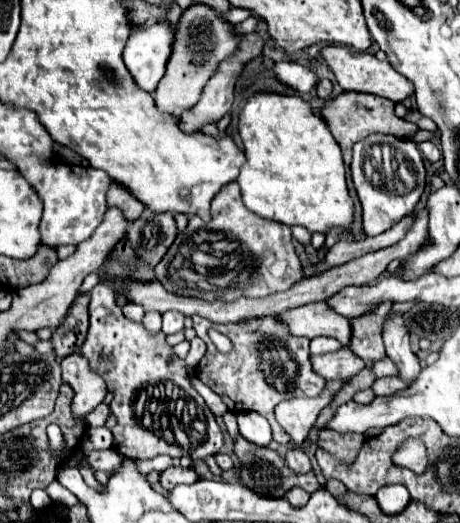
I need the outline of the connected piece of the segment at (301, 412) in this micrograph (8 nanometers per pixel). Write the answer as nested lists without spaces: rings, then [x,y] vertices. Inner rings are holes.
[[[328,381],[324,391],[318,397],[294,397],[278,403],[278,407],[274,409],[276,421],[290,435],[290,443],[302,445],[318,413],[334,399],[340,387],[342,387],[342,381]]]

